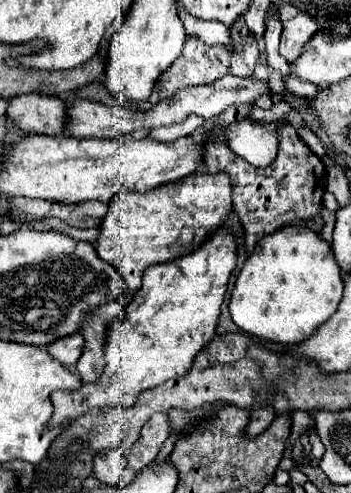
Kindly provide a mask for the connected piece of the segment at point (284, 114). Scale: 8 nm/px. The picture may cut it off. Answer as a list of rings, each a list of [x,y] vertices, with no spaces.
[[[287,101],[275,103],[273,109],[267,109],[267,111],[263,111],[261,107],[253,105],[251,111],[249,111],[249,117],[253,121],[257,121],[257,123],[273,123],[273,121],[285,121],[287,123],[289,121],[295,129],[299,129],[301,123],[303,123],[301,113],[295,107],[291,107]]]

